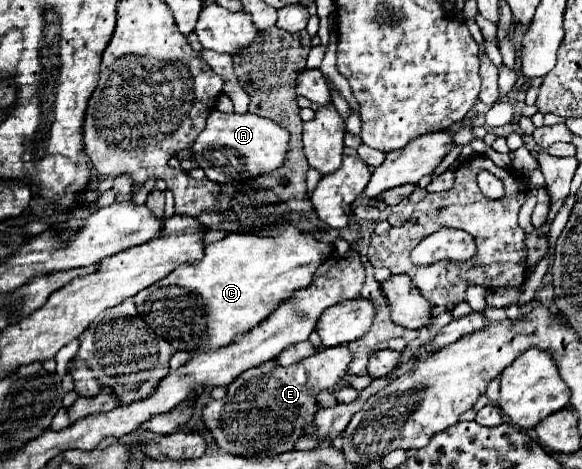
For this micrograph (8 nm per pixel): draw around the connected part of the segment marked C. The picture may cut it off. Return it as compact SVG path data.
M288 227L288 231L278 237L228 233L222 241L208 243L200 261L176 267L168 279L160 279L160 283L140 291L140 295L134 297L134 305L148 327L174 349L188 351L192 355L200 351L216 351L220 347L228 347L236 335L248 333L260 325L278 305L290 299L294 291L308 287L316 269L332 255L332 251L334 247L330 243L320 243L312 239L312 235L304 235L304 231L296 231L296 227Z

